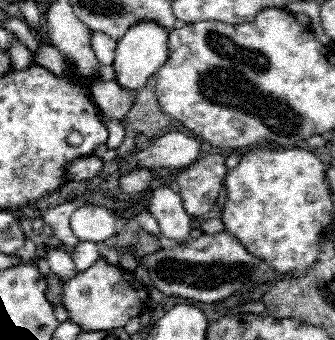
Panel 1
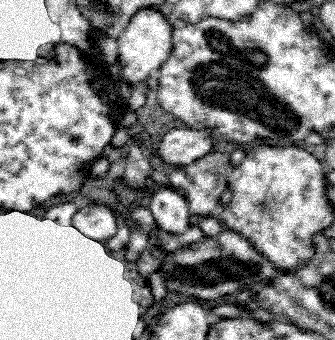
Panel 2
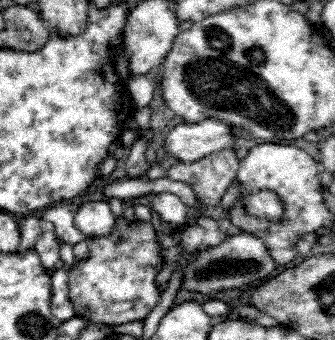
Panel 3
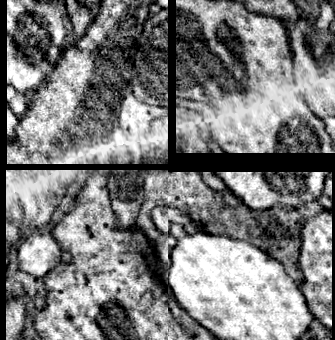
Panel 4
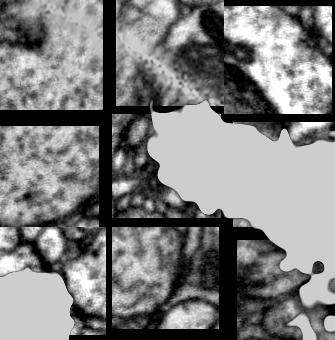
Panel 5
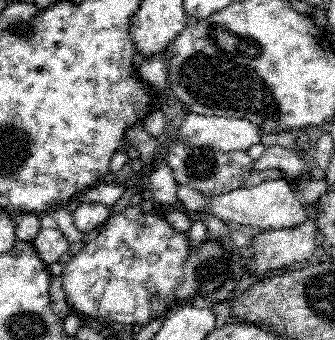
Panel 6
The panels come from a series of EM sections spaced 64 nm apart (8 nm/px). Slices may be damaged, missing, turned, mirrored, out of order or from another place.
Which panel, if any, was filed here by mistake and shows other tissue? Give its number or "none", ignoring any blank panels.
4

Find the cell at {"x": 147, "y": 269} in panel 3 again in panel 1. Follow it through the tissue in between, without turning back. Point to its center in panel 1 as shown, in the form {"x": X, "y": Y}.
{"x": 104, "y": 299}

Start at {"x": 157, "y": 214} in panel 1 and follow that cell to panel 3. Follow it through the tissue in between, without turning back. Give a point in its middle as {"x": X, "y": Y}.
{"x": 171, "y": 209}

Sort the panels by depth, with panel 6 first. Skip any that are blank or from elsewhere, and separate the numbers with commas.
6, 5, 3, 2, 1

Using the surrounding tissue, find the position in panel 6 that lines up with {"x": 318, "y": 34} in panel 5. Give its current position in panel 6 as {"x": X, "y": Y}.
{"x": 329, "y": 33}

